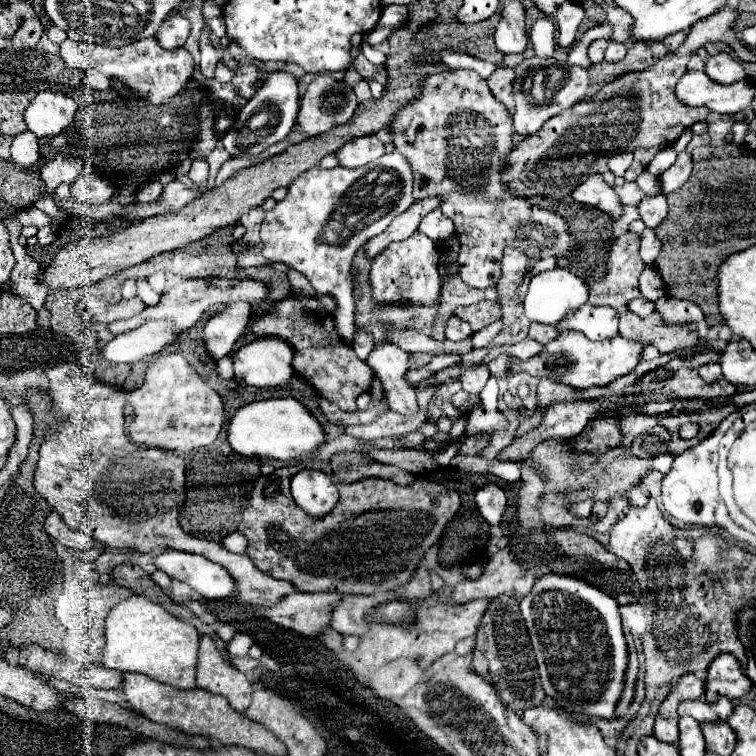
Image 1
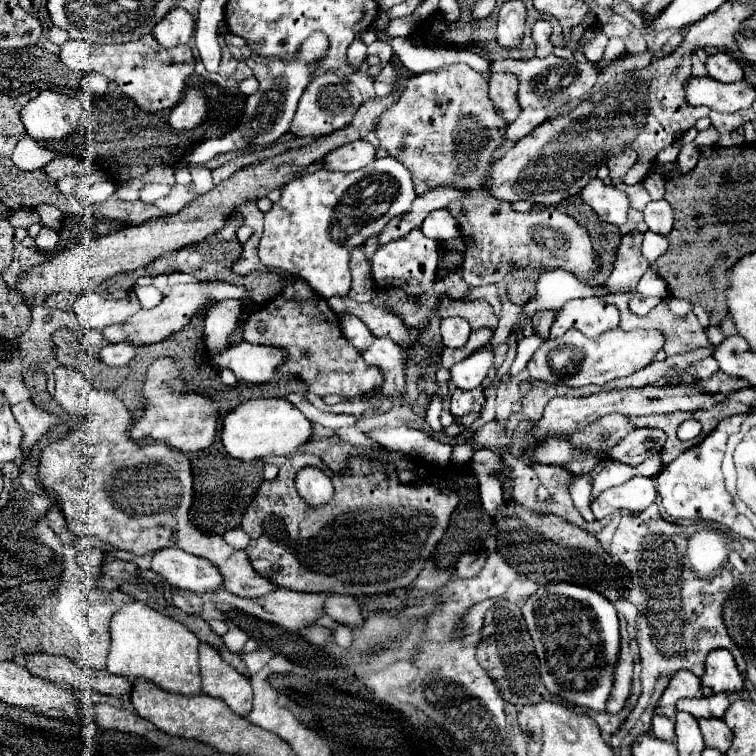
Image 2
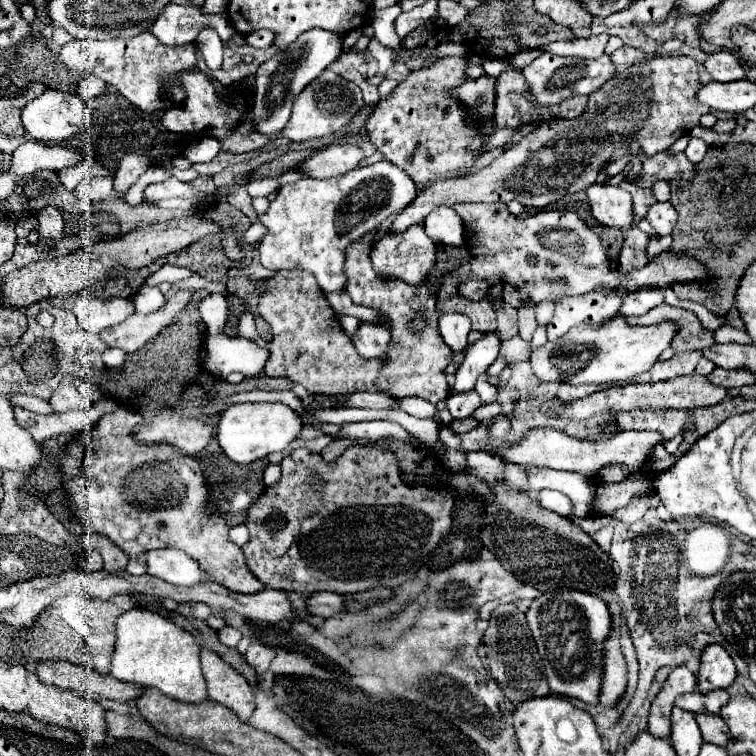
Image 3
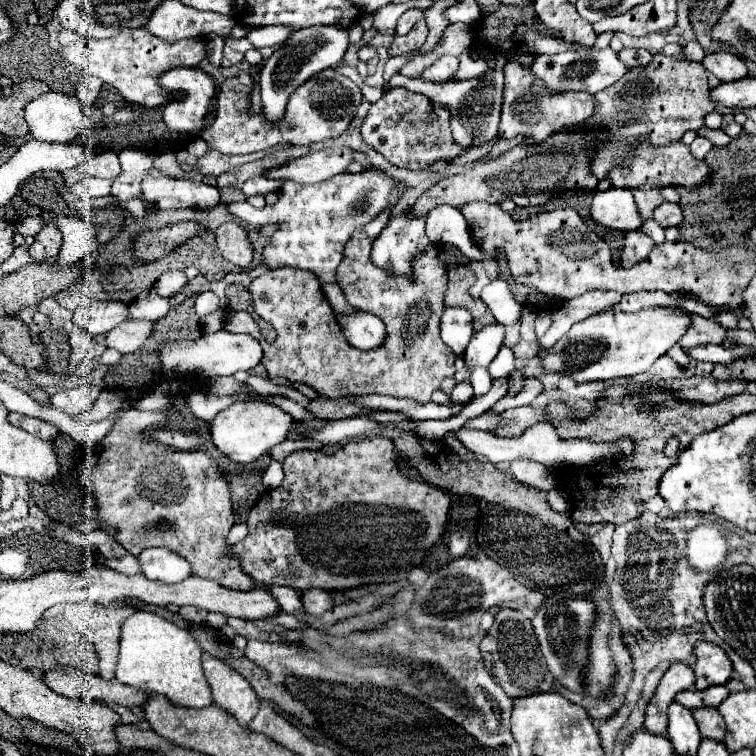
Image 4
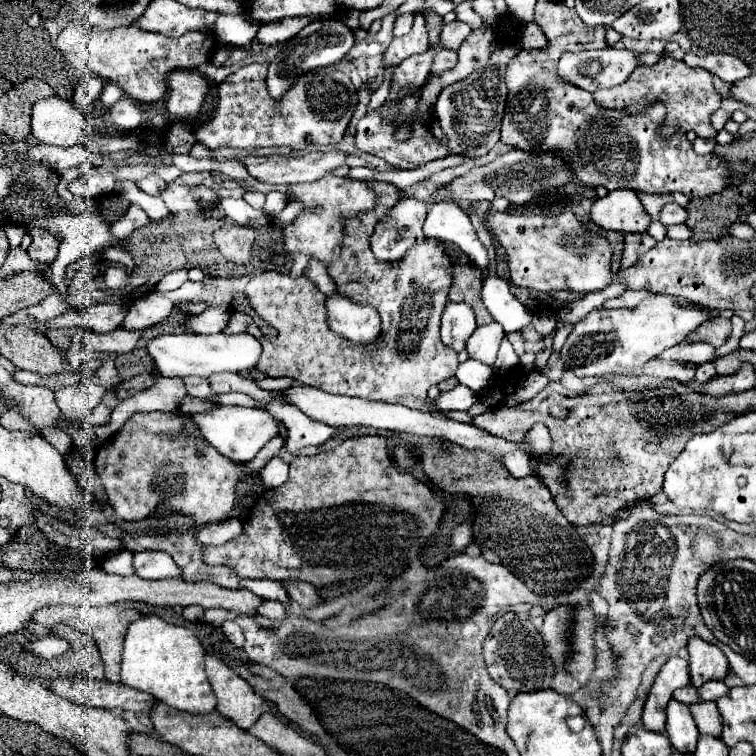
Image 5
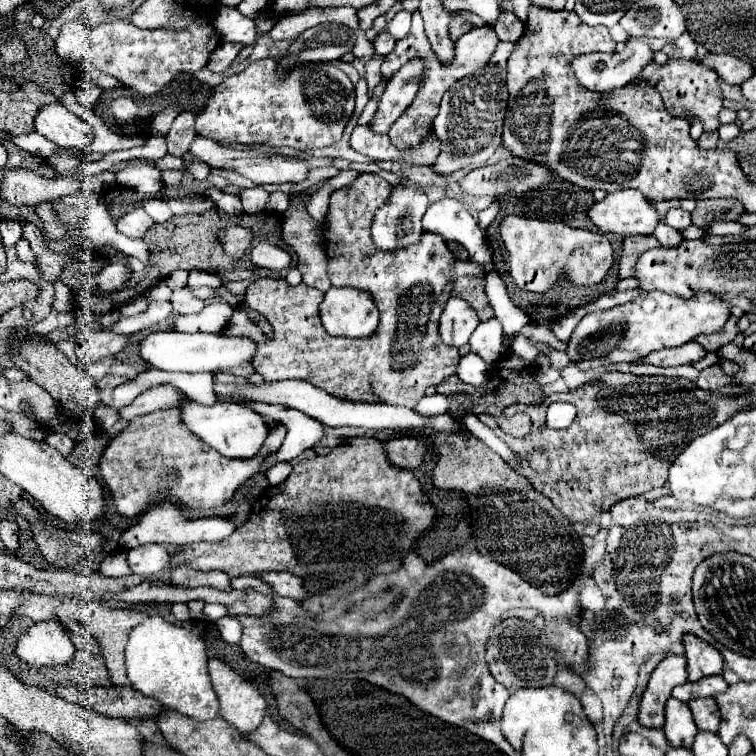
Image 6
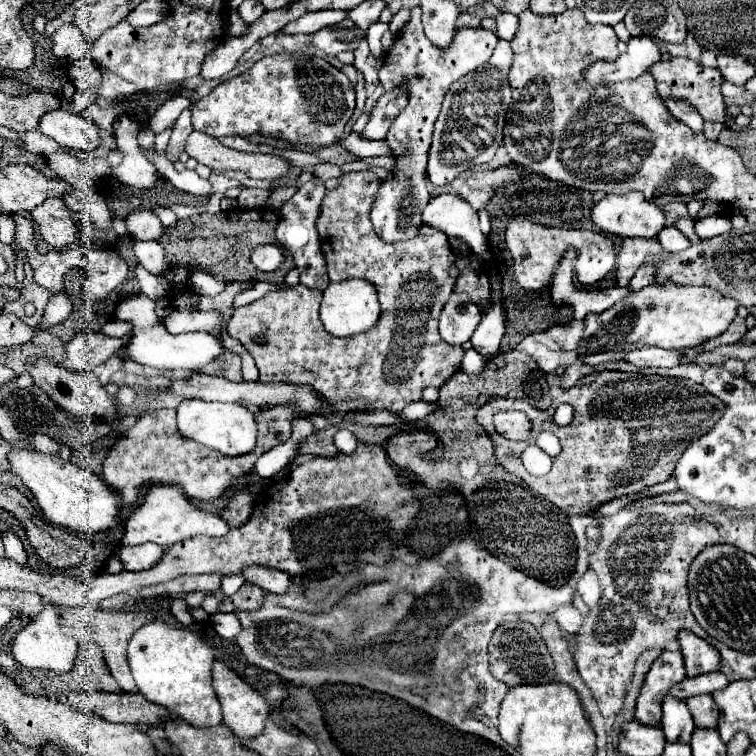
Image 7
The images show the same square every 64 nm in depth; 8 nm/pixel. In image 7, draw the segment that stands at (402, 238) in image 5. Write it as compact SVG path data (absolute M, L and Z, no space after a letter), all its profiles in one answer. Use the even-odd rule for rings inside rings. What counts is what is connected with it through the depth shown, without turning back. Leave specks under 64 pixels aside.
M418 6L412 8L412 18L408 26L402 28L400 34L396 34L394 44L386 52L384 64L380 68L380 84L386 92L398 86L404 86L408 92L408 106L392 122L386 136L390 152L396 158L396 170L382 180L382 186L372 204L372 224L376 228L376 234L386 242L398 242L402 238L416 236L422 224L422 210L430 200L426 180L424 180L426 160L428 160L434 122L440 114L442 100L448 92L448 86L454 80L466 76L468 72L484 66L498 44L498 36L490 30L460 26L456 28L448 48L436 48L424 36L420 16L422 10Z

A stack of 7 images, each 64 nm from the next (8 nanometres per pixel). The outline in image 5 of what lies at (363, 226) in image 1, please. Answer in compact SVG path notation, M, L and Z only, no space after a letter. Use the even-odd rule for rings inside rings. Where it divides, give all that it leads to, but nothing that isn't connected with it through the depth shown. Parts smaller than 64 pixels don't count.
M326 174L320 180L314 180L308 184L290 186L288 196L302 200L306 206L320 204L320 210L302 212L290 226L284 226L284 246L292 258L290 276L293 278L299 278L303 274L310 258L316 258L324 264L332 264L332 260L338 260L340 240L344 236L342 234L344 218L352 218L358 212L368 212L376 208L376 194L370 192L364 182L348 180L348 178L334 178L332 174ZM220 198L220 200L218 200L218 206L224 210L224 214L226 214L228 218L232 218L232 220L238 222L238 224L246 224L246 222L252 220L252 218L262 218L262 216L266 216L264 210L254 210L254 208L248 206L242 198L240 198L240 200Z

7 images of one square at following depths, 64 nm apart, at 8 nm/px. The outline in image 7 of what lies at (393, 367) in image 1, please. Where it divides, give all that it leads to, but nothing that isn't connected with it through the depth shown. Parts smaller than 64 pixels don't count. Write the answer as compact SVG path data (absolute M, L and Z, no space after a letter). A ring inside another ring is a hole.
M348 278L342 282L330 282L322 292L320 320L332 336L354 336L366 332L378 322L378 316L380 316L380 304L376 288L368 280Z

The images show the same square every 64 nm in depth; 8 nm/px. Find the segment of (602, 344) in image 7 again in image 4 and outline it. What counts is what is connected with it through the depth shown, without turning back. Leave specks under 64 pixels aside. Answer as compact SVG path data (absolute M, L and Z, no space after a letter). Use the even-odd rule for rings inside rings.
M668 306L644 308L640 312L618 312L606 310L592 314L584 322L578 322L570 328L564 338L564 344L554 346L542 356L546 370L566 370L568 376L580 382L588 380L610 380L618 376L632 376L646 372L654 360L666 354L678 340L686 334L692 320L684 312L676 312Z

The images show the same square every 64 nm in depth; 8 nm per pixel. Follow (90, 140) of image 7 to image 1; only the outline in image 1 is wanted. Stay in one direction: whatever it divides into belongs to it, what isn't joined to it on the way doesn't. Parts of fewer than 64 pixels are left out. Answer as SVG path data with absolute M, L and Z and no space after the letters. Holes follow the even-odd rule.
M38 92L24 112L24 122L38 138L58 136L76 116L76 102L60 92Z

